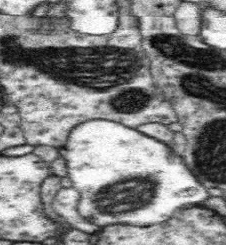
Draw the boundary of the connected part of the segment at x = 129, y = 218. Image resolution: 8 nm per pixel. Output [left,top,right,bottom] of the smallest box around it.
[59,120,209,227]

